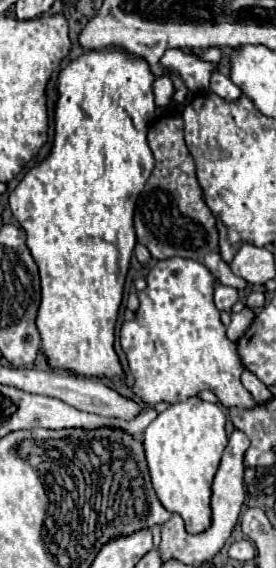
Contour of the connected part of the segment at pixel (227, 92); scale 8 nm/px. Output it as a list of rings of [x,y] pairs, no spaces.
[[[212,71],[210,89],[212,89],[216,95],[224,97],[224,99],[236,99],[236,97],[240,97],[240,93],[242,93],[228,77],[226,77],[224,73],[220,73],[220,71]]]

